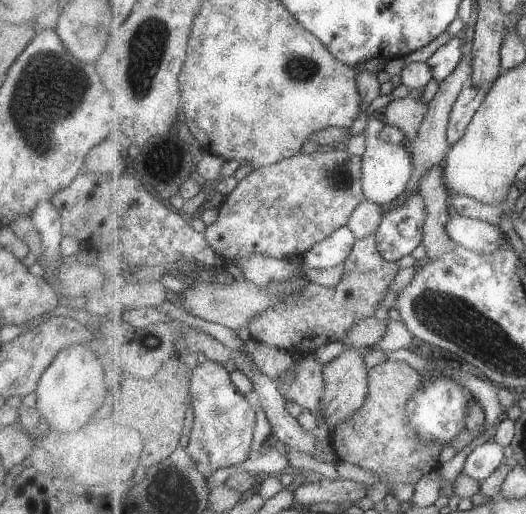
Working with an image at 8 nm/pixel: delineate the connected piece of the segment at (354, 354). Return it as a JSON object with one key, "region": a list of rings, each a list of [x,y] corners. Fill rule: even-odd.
{"region":[[[349,347],[340,356],[323,366],[322,372],[326,381],[324,406],[327,409],[317,415],[317,418],[319,421],[326,421],[331,428],[335,428],[353,417],[366,402],[370,392],[369,366],[366,364],[365,355],[354,347]]]}

